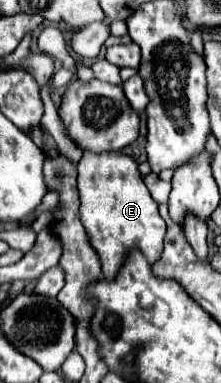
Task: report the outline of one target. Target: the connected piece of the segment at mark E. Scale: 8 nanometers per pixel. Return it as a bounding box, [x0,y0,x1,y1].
[78,151,166,279]

